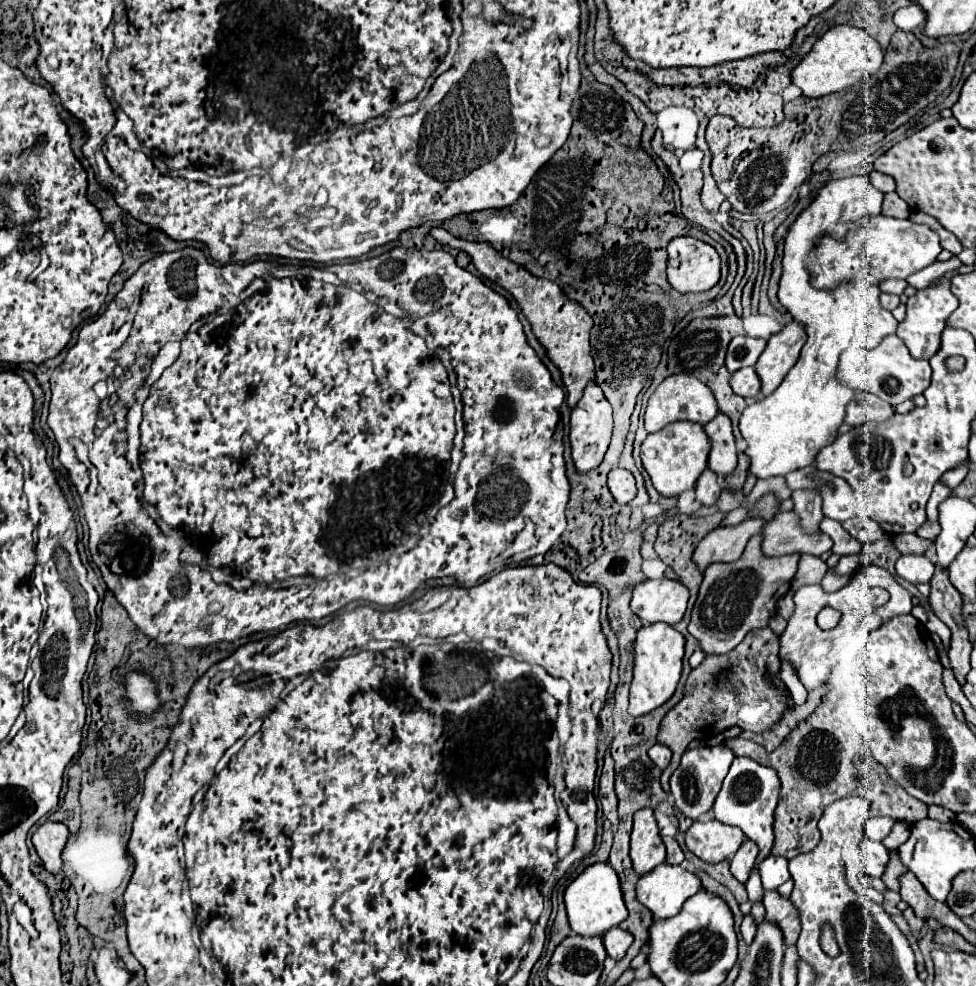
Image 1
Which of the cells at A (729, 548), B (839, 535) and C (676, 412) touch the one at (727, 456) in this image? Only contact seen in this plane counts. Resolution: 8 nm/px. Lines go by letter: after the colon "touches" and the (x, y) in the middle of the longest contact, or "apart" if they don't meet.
A: apart
B: apart
C: touches (711, 419)

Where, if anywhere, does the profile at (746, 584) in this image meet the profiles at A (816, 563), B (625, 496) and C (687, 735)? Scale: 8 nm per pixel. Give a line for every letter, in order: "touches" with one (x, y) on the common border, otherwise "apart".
A: touches (795, 571)
B: apart
C: touches (739, 643)

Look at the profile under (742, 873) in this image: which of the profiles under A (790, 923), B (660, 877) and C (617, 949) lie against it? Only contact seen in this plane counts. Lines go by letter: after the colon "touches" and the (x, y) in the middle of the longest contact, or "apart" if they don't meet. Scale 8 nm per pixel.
A: apart
B: apart
C: apart

